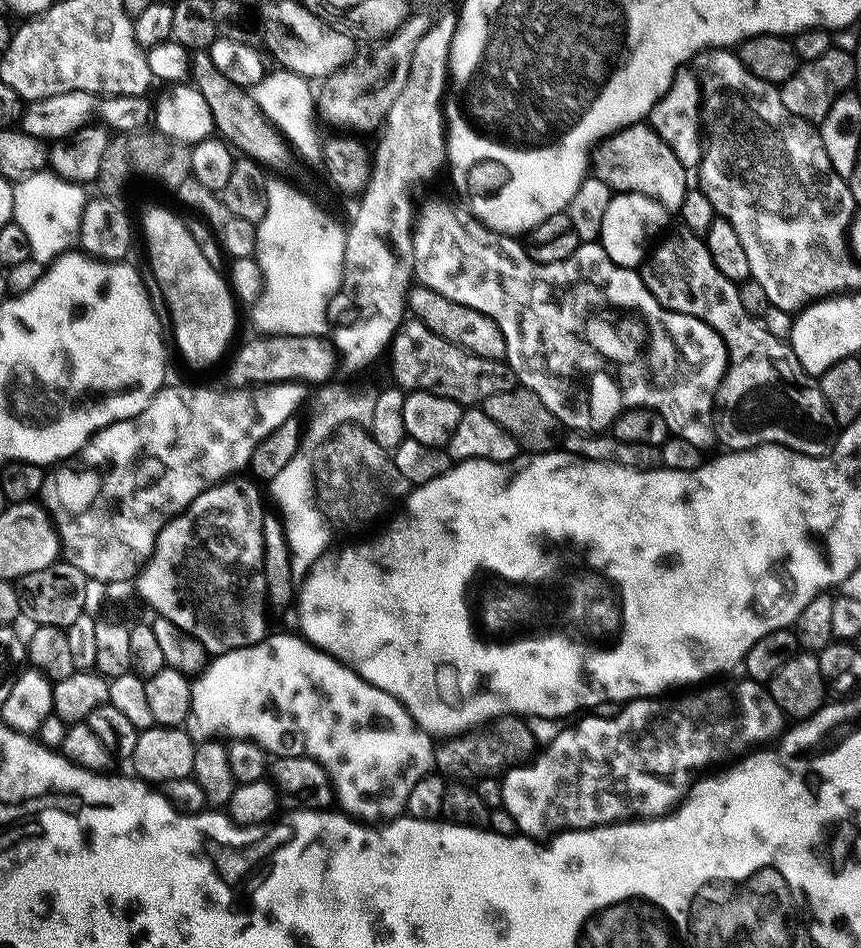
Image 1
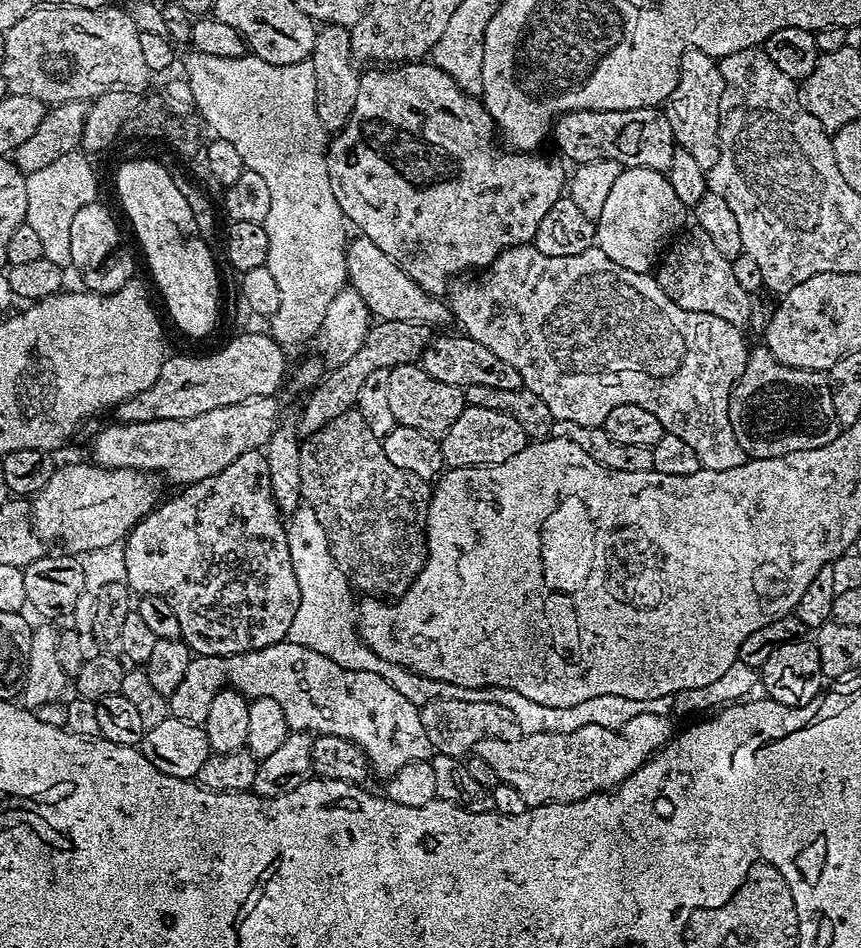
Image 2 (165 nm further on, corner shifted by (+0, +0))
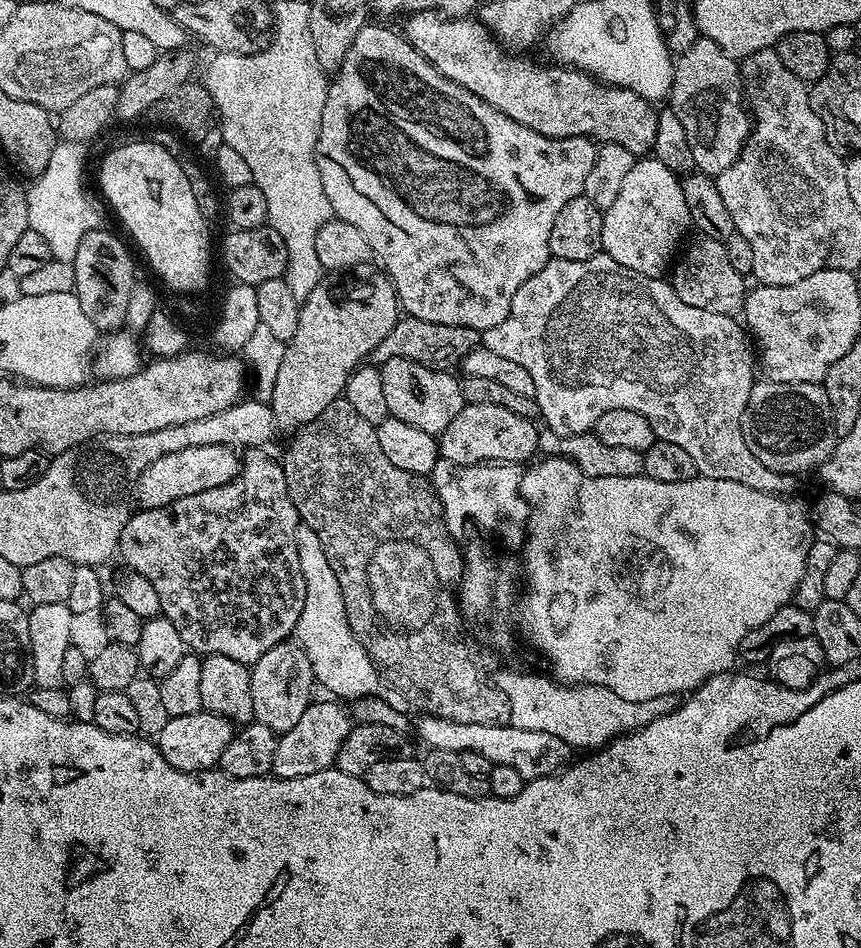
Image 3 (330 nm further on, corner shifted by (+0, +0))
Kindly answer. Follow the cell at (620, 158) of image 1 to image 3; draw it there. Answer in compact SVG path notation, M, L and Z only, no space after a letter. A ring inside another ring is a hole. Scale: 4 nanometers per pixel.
M413 12L404 22L402 35L405 40L412 43L414 50L418 50L418 54L425 56L443 76L470 90L470 94L482 98L499 112L505 112L507 116L514 118L514 122L543 136L551 136L554 140L586 136L600 144L626 146L626 150L630 150L638 158L651 153L654 134L658 134L658 112L657 109L652 109L655 107L649 100L634 94L634 90L601 84L587 72L581 72L571 66L539 68L528 60L519 60L516 57L519 55L505 51L493 38L489 29L476 18L445 18L434 12Z

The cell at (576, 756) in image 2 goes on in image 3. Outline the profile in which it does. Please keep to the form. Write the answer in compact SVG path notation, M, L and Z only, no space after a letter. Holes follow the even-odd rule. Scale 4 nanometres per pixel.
M421 715L419 719L416 732L425 740L428 748L454 750L458 753L473 751L483 754L492 765L512 766L518 770L518 774L522 774L526 782L559 773L569 763L569 744L562 738L555 737L554 734L540 733L538 730L516 729L511 723L486 726L485 724L458 722L454 718L447 720L441 716L425 715Z

